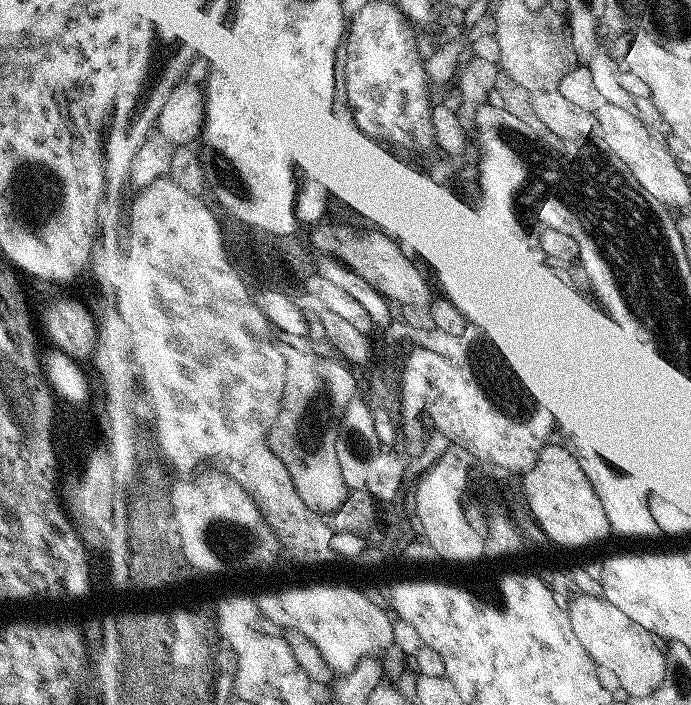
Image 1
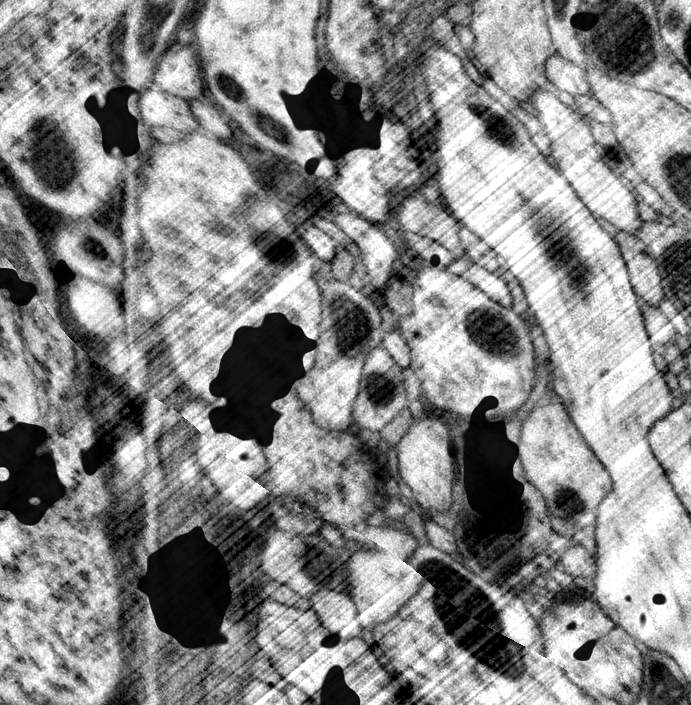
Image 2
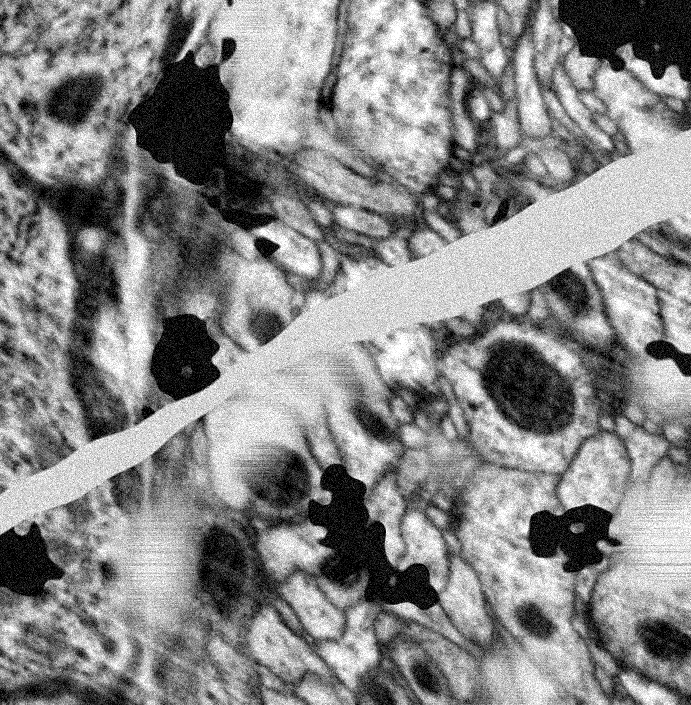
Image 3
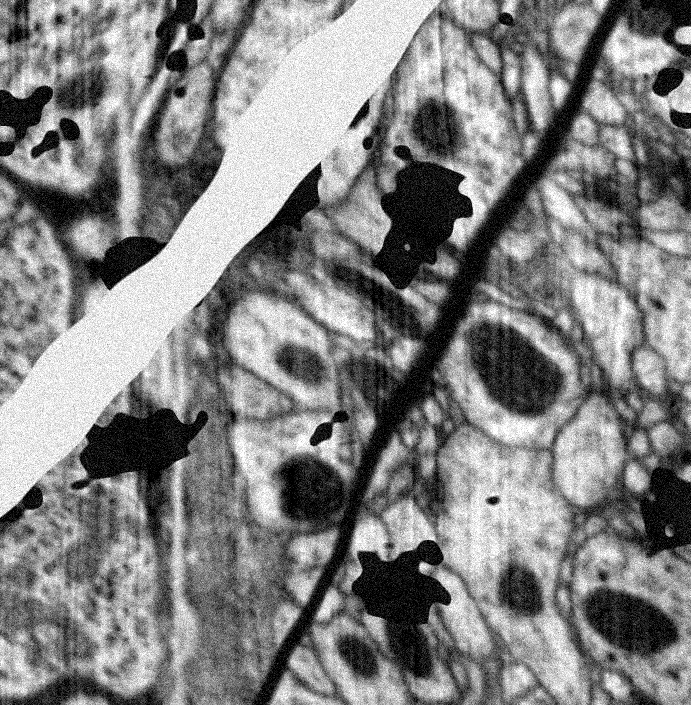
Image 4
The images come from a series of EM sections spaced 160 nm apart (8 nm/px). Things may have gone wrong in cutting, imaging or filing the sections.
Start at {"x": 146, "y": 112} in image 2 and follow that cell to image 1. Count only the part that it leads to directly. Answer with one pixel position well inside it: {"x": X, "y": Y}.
{"x": 158, "y": 157}

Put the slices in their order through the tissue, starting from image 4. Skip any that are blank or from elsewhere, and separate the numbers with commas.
4, 3, 1, 2

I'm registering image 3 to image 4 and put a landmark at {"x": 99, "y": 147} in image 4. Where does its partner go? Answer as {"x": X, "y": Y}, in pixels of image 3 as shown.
{"x": 108, "y": 148}

